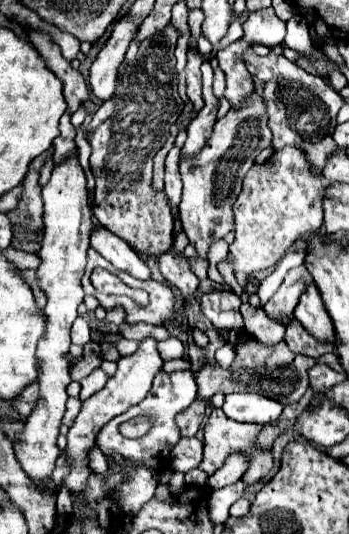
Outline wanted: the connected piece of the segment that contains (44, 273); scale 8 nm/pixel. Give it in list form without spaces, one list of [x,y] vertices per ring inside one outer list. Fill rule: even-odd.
[[[78,153],[64,157],[64,161],[54,165],[52,177],[48,185],[42,189],[44,199],[44,243],[38,253],[42,265],[38,267],[38,281],[44,293],[48,295],[48,303],[44,313],[48,317],[48,333],[44,341],[38,343],[38,383],[42,391],[42,401],[38,401],[38,409],[26,419],[26,445],[16,451],[16,459],[26,471],[26,475],[38,483],[46,485],[56,467],[56,459],[60,449],[56,445],[60,435],[60,423],[66,409],[66,385],[72,381],[68,373],[68,361],[64,353],[70,347],[70,327],[76,319],[76,309],[84,299],[84,291],[80,279],[86,267],[86,251],[90,247],[90,231],[92,231],[92,209],[86,187],[86,171],[78,161]]]

